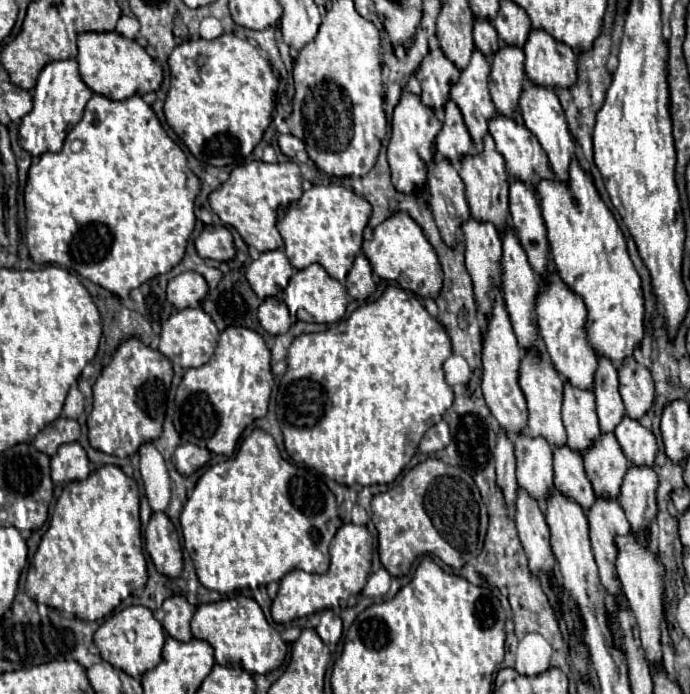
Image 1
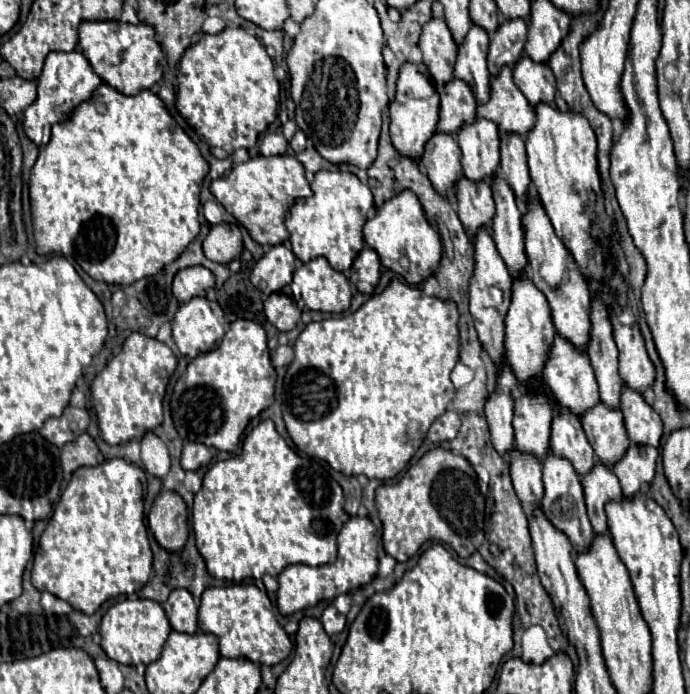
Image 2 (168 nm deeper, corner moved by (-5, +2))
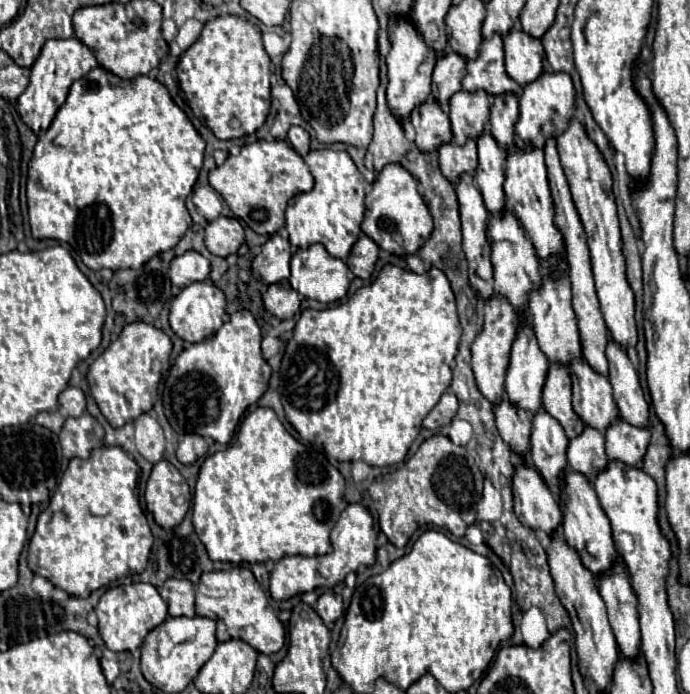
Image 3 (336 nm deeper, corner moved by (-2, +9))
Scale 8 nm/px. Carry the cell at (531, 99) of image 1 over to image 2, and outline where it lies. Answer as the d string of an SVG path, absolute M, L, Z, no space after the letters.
M526 54L514 64L514 84L520 88L528 102L536 106L536 100L552 100L556 104L556 82L546 62L534 62Z

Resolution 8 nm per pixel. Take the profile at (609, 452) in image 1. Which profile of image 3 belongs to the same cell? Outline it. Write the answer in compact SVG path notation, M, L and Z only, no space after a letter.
M585 359L573 361L569 373L573 379L575 413L585 425L593 425L593 429L601 429L601 433L605 433L609 421L619 417L607 377L595 373Z

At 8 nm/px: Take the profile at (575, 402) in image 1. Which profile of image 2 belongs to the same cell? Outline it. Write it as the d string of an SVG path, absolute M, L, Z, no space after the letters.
M560 334L554 336L554 342L548 350L548 358L546 358L546 364L542 370L542 376L544 376L544 382L548 384L552 396L562 406L576 412L578 416L584 414L584 408L592 408L592 404L596 404L596 400L600 400L598 388L596 388L596 378L594 378L588 354L584 350L578 350L572 342L562 338Z

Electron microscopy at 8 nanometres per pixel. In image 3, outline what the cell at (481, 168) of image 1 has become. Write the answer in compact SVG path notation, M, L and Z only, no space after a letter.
M459 91L451 97L449 119L455 145L465 145L469 137L477 139L481 133L485 133L485 127L489 123L489 105L489 95L483 91Z

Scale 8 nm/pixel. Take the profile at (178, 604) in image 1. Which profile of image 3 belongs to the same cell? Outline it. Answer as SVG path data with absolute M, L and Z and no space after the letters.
M167 579L161 587L161 597L169 605L169 617L195 615L195 587L185 579Z

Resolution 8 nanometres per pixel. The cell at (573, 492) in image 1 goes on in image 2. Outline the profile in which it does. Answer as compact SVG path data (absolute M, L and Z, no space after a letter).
M560 406L560 412L552 418L550 432L550 448L556 452L556 456L568 458L578 474L584 474L588 468L592 468L594 450L586 440L578 414Z

